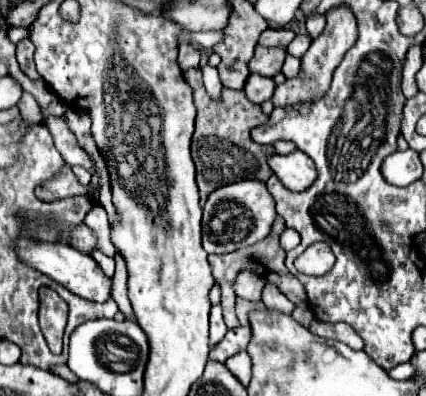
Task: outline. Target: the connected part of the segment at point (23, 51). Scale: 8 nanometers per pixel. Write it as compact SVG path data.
M29 38L21 40L21 42L17 44L17 62L19 62L21 70L27 74L27 77L31 78L31 80L40 80L42 78L37 74L35 62L33 62L33 50L35 50L35 48L33 48L33 42L31 42Z

